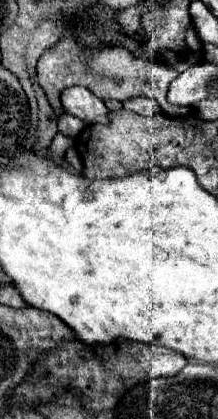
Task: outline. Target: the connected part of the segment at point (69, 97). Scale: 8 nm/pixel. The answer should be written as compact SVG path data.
M73 86L61 92L61 104L67 114L83 120L85 124L97 124L97 122L107 124L109 122L109 116L107 116L109 112L103 100L99 100L95 94L91 94L83 86Z

